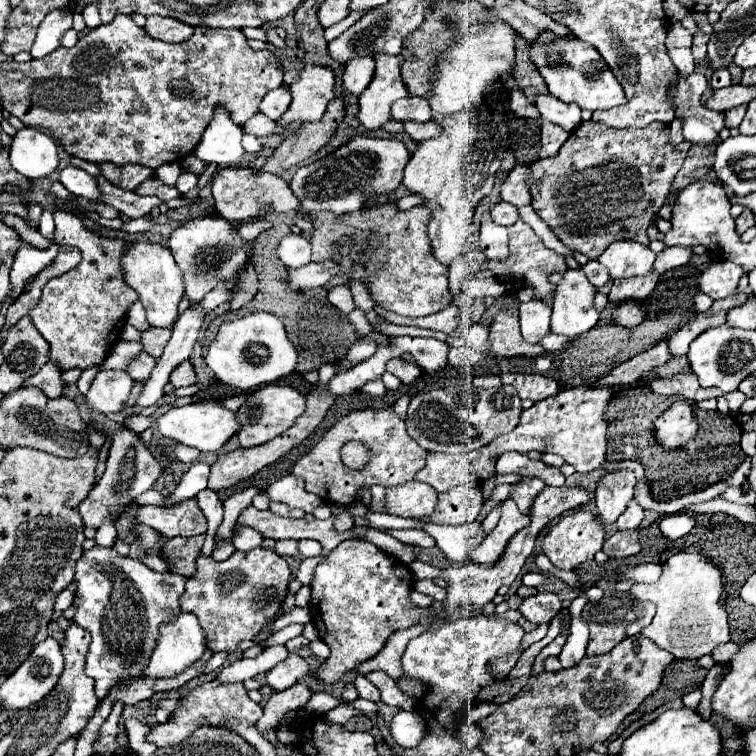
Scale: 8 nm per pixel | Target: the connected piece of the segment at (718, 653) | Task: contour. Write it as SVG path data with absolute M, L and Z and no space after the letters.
M725 642L725 644L719 644L711 652L711 658L715 660L715 664L727 664L729 662L729 656L733 656L735 650L737 650L737 644L735 642Z

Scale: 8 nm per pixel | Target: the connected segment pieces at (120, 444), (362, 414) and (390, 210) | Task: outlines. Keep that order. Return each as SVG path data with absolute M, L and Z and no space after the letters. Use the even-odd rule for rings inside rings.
M127 428L115 434L111 448L109 448L109 458L107 458L107 468L101 476L101 480L93 486L89 496L79 504L79 512L83 518L83 524L89 528L101 528L105 522L115 522L119 518L119 512L133 502L135 496L147 492L153 482L159 478L163 472L159 460L149 452L149 448Z
M387 406L381 410L353 410L347 416L343 416L333 428L327 430L311 452L307 452L297 460L291 474L303 478L307 492L317 494L325 502L351 504L353 494L359 486L373 486L373 484L397 486L413 480L415 474L425 466L425 456L427 450L423 450L407 434L405 422L393 412L393 408ZM349 440L365 442L373 450L369 464L361 472L355 472L341 462L341 454L339 454L341 446L347 444Z
M385 204L377 208L365 208L363 212L351 212L347 216L327 216L321 212L313 216L315 232L311 234L313 256L311 260L325 260L331 256L331 244L343 246L341 272L327 288L345 284L349 278L363 280L373 292L373 300L385 310L401 316L417 318L435 314L451 302L447 288L447 268L433 260L431 246L425 234L429 214L423 206L415 206L407 212Z

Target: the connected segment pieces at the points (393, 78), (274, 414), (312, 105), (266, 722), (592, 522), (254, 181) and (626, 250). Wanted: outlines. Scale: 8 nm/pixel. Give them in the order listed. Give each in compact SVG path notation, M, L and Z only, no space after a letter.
M381 56L375 68L375 76L365 92L359 96L359 122L367 130L377 130L381 124L391 120L389 108L395 100L407 96L401 80L401 56Z
M263 384L255 392L249 392L247 402L237 410L237 420L241 424L237 436L241 446L243 448L259 446L263 442L273 440L281 432L289 430L295 424L295 420L305 412L305 406L307 406L307 398L295 388L285 384Z
M307 64L301 72L301 78L289 86L293 102L289 110L281 116L279 124L289 128L295 124L299 126L305 122L317 122L335 96L333 82L333 70Z
M295 684L283 692L275 692L265 704L265 714L255 724L255 728L261 734L275 732L287 714L305 708L307 702L309 702L309 688L305 684Z
M581 510L561 518L561 522L551 528L543 542L543 554L555 568L575 570L585 560L593 560L603 540L603 524L599 524L595 514Z
M219 168L217 174L213 176L211 188L213 188L213 200L217 212L223 218L235 222L257 216L259 212L263 212L265 206L271 206L271 214L281 214L299 208L299 202L295 200L287 182L271 172L259 172L259 170L253 172L249 168Z
M627 240L611 244L597 260L609 270L611 280L649 276L655 272L655 254L649 250L649 246Z

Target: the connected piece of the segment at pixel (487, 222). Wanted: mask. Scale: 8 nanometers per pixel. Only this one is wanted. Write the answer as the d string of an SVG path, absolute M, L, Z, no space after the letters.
M483 212L481 216L479 246L487 258L503 260L503 256L507 256L507 228L495 224L489 212Z

